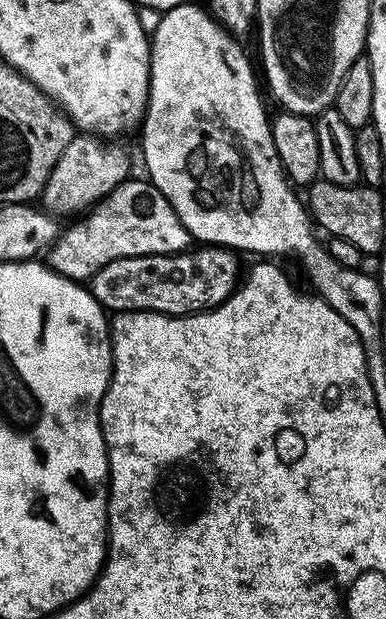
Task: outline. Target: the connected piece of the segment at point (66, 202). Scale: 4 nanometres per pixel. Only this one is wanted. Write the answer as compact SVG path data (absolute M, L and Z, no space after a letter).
M83 131L71 140L69 147L57 159L53 171L43 188L41 201L52 214L75 213L88 210L102 202L115 188L132 176L131 157L119 145L102 141L102 136Z

